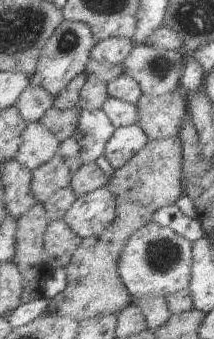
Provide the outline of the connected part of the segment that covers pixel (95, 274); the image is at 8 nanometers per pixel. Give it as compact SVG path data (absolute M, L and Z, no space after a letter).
M168 138L162 141L150 140L147 146L142 151L139 151L124 167L114 171L108 179L105 188L116 198L115 220L108 227L105 227L105 230L100 235L82 239L79 249L75 251L72 261L66 267L67 286L54 299L49 300L45 313L55 316L68 316L79 323L86 318L93 318L97 315L118 315L123 309L130 307L133 303L133 298L127 292L118 275L118 260L127 239L135 231L152 222L154 214L159 209L172 205L184 194L182 166L182 149L179 142L177 139Z

